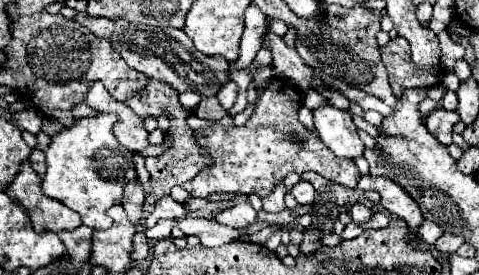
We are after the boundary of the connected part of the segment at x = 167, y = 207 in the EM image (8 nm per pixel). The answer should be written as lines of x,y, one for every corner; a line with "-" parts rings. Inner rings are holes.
169,195
167,197
163,197
163,199
159,199
157,203
155,203
155,211
153,213
149,213
149,217
147,217
147,221
149,221
149,227
153,227
155,225
155,221
159,221
159,219
181,219
181,217
185,217
187,215
187,211
185,211
185,207
181,205
181,203
177,203
177,201
173,201

